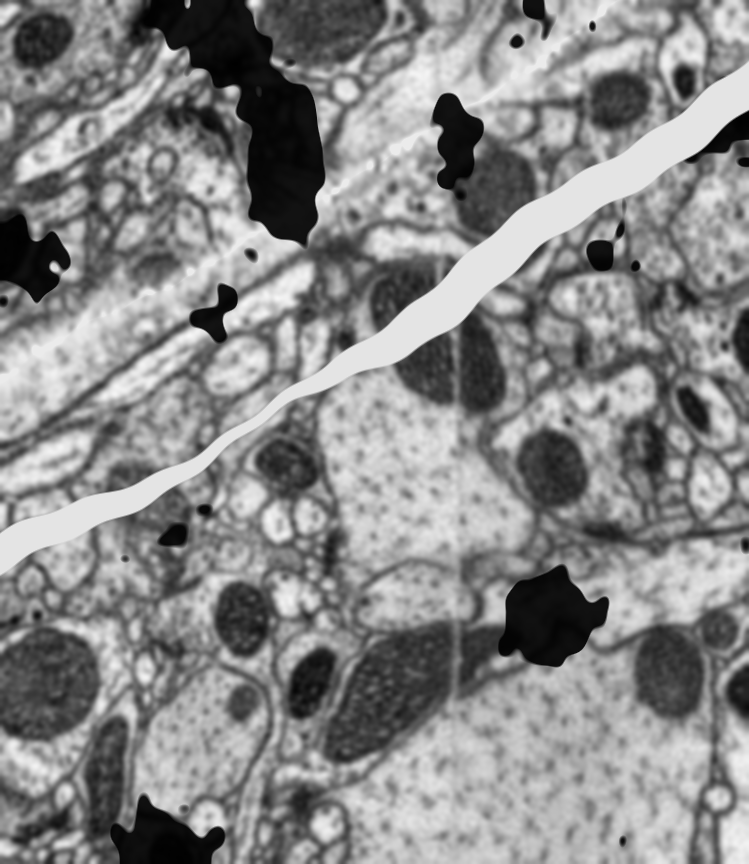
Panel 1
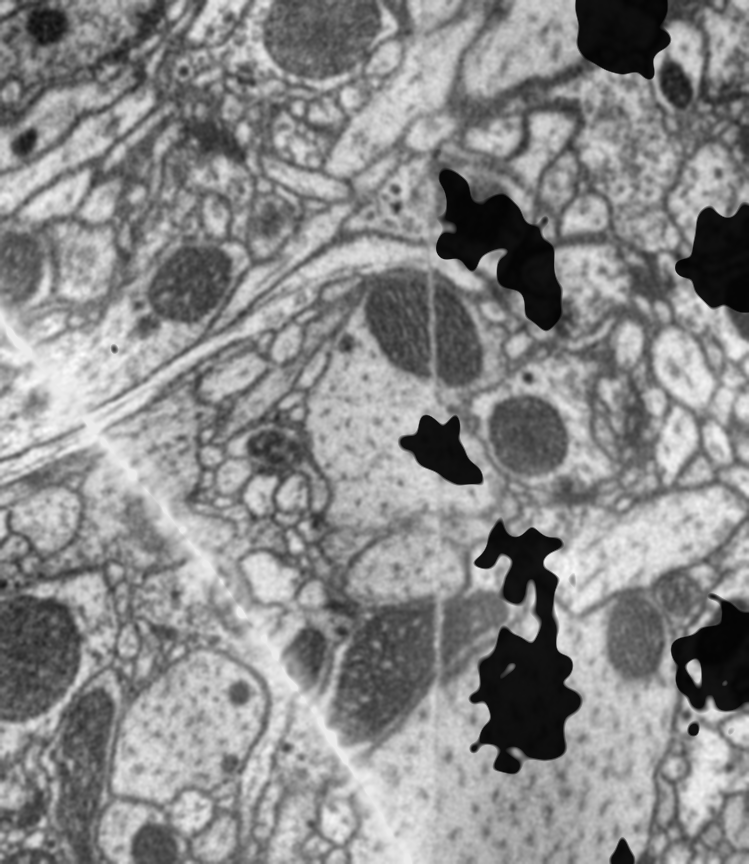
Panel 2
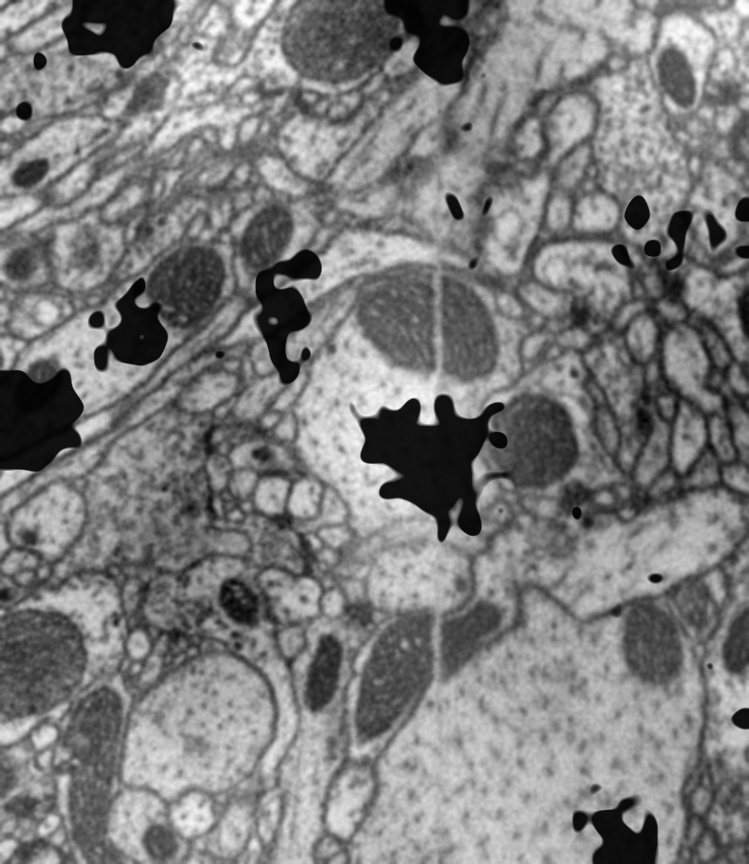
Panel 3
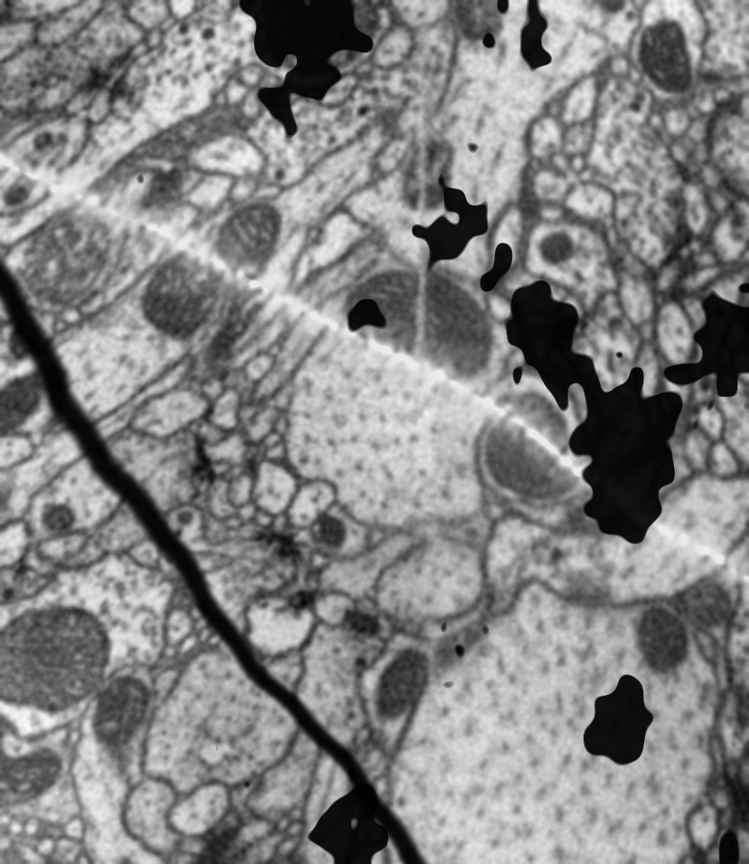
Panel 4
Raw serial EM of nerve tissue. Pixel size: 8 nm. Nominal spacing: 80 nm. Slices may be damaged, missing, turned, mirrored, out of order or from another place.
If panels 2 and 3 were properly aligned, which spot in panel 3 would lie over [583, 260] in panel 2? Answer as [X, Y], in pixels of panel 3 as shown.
[594, 261]

